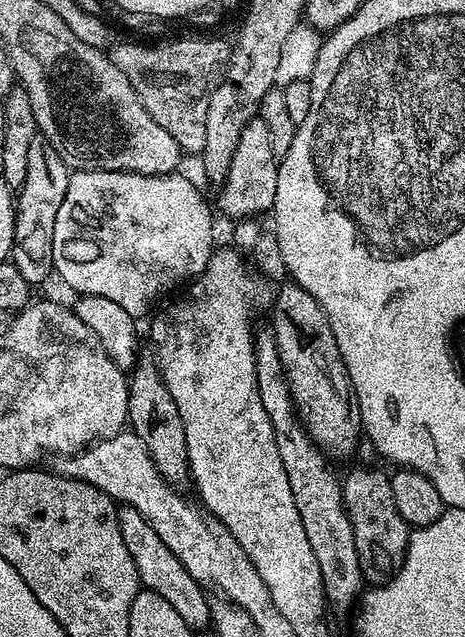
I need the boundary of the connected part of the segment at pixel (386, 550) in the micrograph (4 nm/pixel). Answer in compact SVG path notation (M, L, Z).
M352 470L343 475L342 485L350 528L354 528L354 548L365 579L376 584L383 583L403 564L410 533L406 520L398 516L398 508L394 505L394 488L389 471Z

